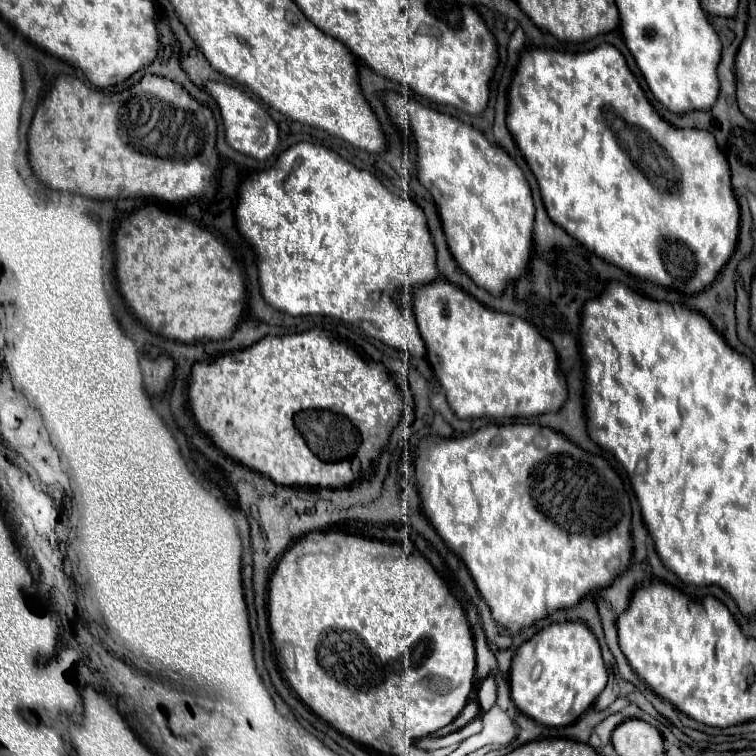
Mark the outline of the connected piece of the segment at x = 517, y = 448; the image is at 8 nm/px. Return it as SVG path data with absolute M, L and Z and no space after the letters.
M489 423L485 429L479 429L473 434L453 439L453 437L425 437L417 445L415 453L415 485L421 499L421 509L433 529L441 535L441 539L447 543L447 547L463 559L467 565L481 597L489 605L493 617L497 623L507 627L509 631L517 633L527 625L533 625L535 621L551 615L557 609L573 607L577 605L589 591L601 589L613 583L617 575L621 575L631 561L631 505L629 497L625 493L623 481L617 477L617 473L605 463L603 457L595 457L591 453L585 453L581 447L573 445L565 435L557 433L549 427L541 427L536 424L498 424Z

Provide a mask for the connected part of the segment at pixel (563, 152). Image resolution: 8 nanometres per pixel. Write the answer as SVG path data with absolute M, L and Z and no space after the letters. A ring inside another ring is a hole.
M605 43L585 53L523 51L509 87L507 129L539 183L543 205L553 223L603 261L635 277L693 295L709 287L731 257L739 237L739 205L729 183L729 165L717 151L713 135L677 129L663 121L613 45Z

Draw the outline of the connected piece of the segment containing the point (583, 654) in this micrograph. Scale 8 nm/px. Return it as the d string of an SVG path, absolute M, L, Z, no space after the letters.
M567 621L541 629L517 649L509 683L511 699L521 713L547 727L565 727L575 723L593 705L607 685L607 671L599 643L589 627L579 621Z

